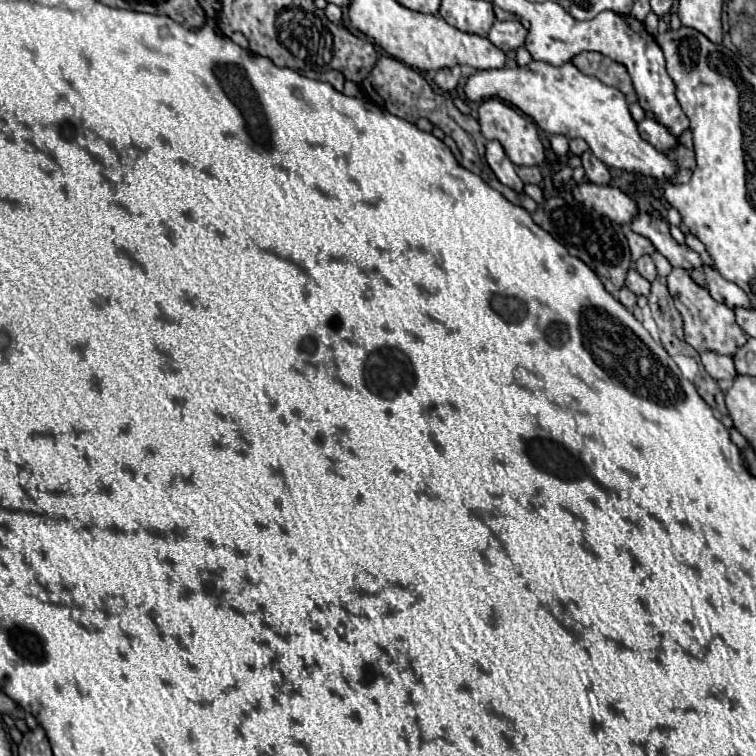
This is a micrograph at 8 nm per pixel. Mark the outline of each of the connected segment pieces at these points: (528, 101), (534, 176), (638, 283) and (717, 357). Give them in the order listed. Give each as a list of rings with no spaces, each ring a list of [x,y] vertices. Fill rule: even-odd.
[[[532,60],[520,68],[478,70],[466,78],[464,94],[468,100],[484,100],[498,96],[500,100],[520,108],[548,134],[562,134],[568,140],[582,138],[588,142],[594,156],[606,166],[622,168],[628,172],[640,172],[656,180],[670,180],[676,172],[676,164],[666,154],[644,142],[636,132],[636,122],[628,112],[624,94],[612,86],[602,84],[594,76],[582,74],[574,64],[550,66],[548,62]]]
[[[518,166],[516,172],[518,172],[518,176],[520,176],[520,180],[524,184],[540,184],[540,180],[542,180],[542,174],[540,174],[540,170],[536,166],[532,166],[532,168]]]
[[[634,266],[628,270],[628,276],[626,276],[626,288],[630,288],[636,296],[640,296],[640,294],[644,294],[644,296],[648,296],[648,292],[650,292],[650,282],[646,280],[646,278],[642,278],[640,274],[638,274],[638,270],[634,270]]]
[[[702,352],[702,364],[706,368],[706,372],[716,378],[716,380],[732,380],[738,372],[734,370],[734,362],[730,356],[722,356],[722,354],[714,354],[714,352]]]

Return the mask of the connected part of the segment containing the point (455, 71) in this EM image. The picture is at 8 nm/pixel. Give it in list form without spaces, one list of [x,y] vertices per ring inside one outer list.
[[[452,66],[452,68],[442,68],[434,74],[434,82],[442,88],[442,90],[454,90],[460,82],[460,66]]]

